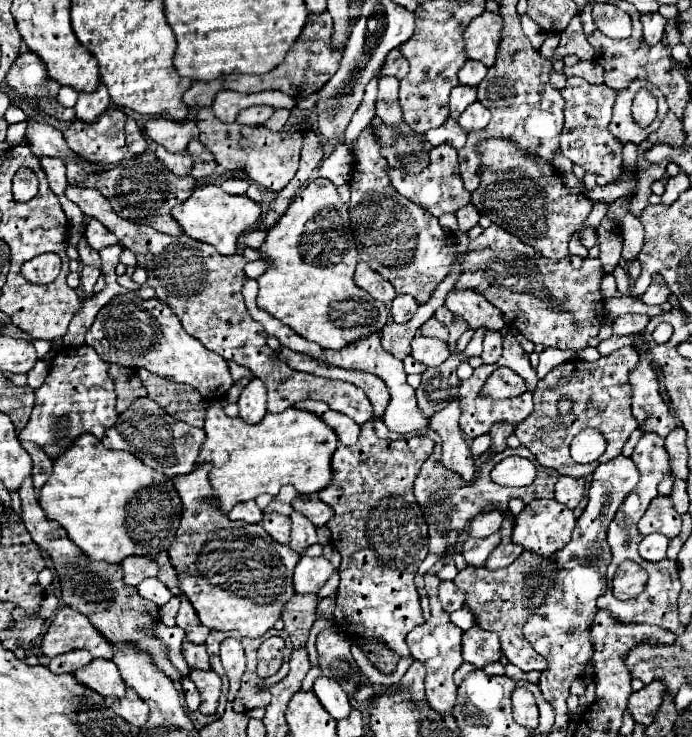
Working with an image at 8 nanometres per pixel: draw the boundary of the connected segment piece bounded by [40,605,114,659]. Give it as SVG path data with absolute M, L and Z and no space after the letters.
M68 605L56 611L40 647L48 657L56 657L72 649L86 649L92 657L102 659L112 659L114 655L114 645L96 627L92 627L86 615Z

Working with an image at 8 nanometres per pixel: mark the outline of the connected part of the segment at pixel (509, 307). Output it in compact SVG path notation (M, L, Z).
M492 223L488 229L482 231L482 235L470 241L466 259L462 263L462 275L456 287L472 287L474 291L480 291L492 305L496 305L504 313L506 323L518 329L510 329L508 333L514 335L514 339L522 345L526 353L534 351L534 343L540 343L544 347L556 347L562 351L582 351L588 347L588 339L598 335L604 321L604 299L600 293L602 275L604 271L600 267L600 259L586 257L580 269L574 269L570 265L570 259L560 259L552 263L552 259L536 253L534 247L524 245L512 233Z

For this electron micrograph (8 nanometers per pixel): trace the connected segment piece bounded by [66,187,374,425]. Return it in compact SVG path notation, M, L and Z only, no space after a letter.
M68 187L66 197L74 201L84 215L94 217L102 225L106 225L118 237L118 243L136 255L138 265L144 267L148 273L148 285L156 291L156 299L166 303L178 315L186 333L196 337L206 349L222 355L226 361L236 361L238 365L252 369L258 379L270 383L268 387L270 413L282 413L284 409L292 407L292 403L300 399L322 399L334 411L342 411L358 425L372 419L374 415L372 403L362 389L346 381L331 380L312 373L296 371L286 363L282 363L278 359L278 353L268 347L266 343L268 333L264 331L262 323L250 317L240 291L246 281L244 265L248 263L248 259L244 255L236 253L224 257L216 253L212 245L194 241L188 235L170 237L156 231L150 225L122 219L120 215L116 215L110 201L96 189Z

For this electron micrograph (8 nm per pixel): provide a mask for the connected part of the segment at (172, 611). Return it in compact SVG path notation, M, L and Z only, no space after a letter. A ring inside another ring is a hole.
M172 597L166 605L160 607L160 621L162 621L164 625L176 625L178 605L180 605L180 599L178 599L178 597Z

